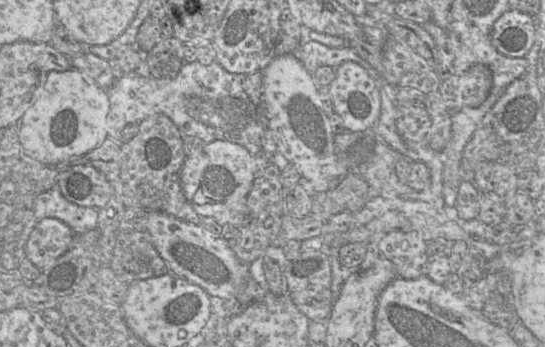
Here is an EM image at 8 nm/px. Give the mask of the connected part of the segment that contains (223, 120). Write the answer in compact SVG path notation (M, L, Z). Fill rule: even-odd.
M198 61L185 62L178 74L167 81L158 81L151 76L137 73L117 77L107 89L110 109L107 116L108 137L120 143L122 132L131 122L141 122L153 114L164 114L177 126L182 136L196 136L204 143L214 140L226 140L246 148L251 155L262 150L260 127L257 122L257 108L243 89L244 75L226 71L217 61L203 65Z

